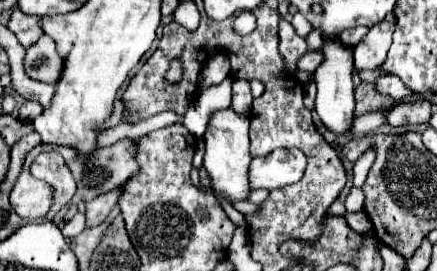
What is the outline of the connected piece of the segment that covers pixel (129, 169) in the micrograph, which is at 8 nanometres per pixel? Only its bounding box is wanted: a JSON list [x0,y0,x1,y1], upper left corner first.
[23,139,139,205]

